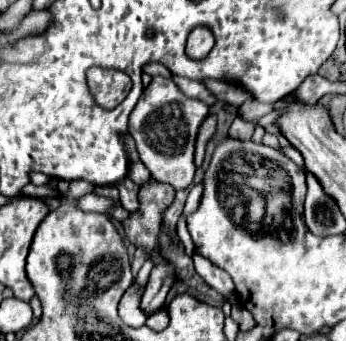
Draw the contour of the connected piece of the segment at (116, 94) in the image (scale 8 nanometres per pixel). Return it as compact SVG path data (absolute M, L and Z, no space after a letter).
M90 67L88 73L88 89L96 97L96 103L108 109L114 109L132 89L130 77L116 69L102 69Z

